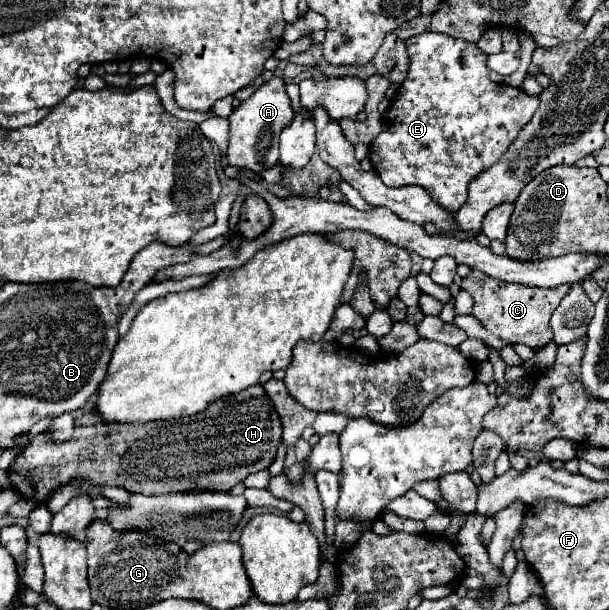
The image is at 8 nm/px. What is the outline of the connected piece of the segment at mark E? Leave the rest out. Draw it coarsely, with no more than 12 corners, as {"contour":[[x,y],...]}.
{"contour":[[408,38],[370,144],[386,186],[450,212],[538,98],[476,44]]}

